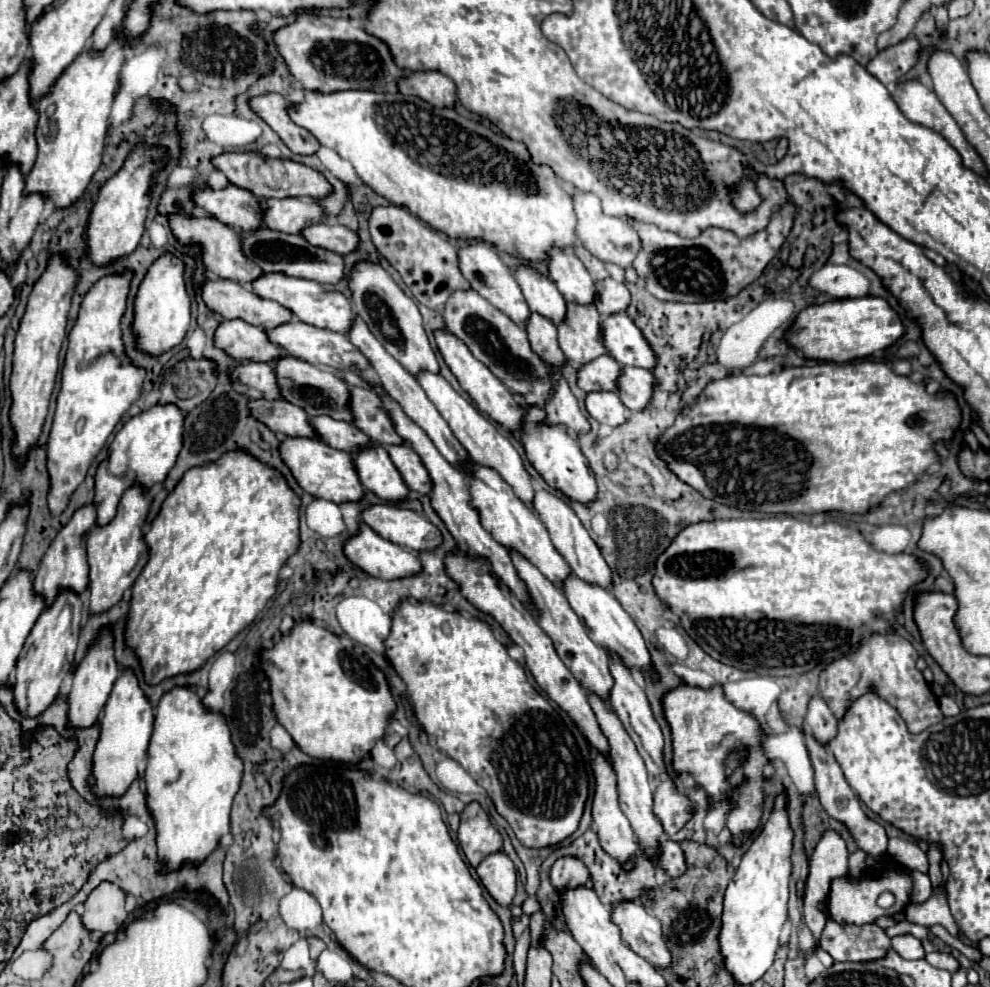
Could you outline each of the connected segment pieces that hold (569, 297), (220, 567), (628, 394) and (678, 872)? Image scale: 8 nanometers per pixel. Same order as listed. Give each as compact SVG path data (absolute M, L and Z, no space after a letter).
M554 248L548 262L550 276L554 278L558 290L566 302L574 304L594 304L596 302L596 282L576 258L574 252L564 252Z
M230 450L230 454L222 454L222 458L218 458L218 462L210 462L210 466L194 466L194 470L188 470L182 476L182 482L178 482L178 486L168 494L158 518L152 522L152 528L144 536L150 546L150 558L134 584L132 606L130 606L128 622L126 622L126 644L130 648L134 648L136 654L140 656L140 664L142 664L144 678L148 684L158 684L164 678L198 670L200 666L204 666L204 662L210 656L214 656L218 650L222 650L240 630L244 630L258 616L258 612L266 606L266 602L276 592L280 568L286 564L286 560L292 554L296 554L296 550L300 546L298 508L300 508L300 498L288 486L286 478L278 470L270 468L268 464L258 462L258 458L254 458L252 454L246 454L246 450Z
M628 366L622 370L622 376L618 380L618 396L628 410L640 412L650 404L656 382L658 380L650 370Z
M666 838L662 842L662 852L658 856L658 866L666 872L666 876L670 878L678 878L686 872L686 860L684 860L684 852L680 848L678 842L672 842L670 838Z

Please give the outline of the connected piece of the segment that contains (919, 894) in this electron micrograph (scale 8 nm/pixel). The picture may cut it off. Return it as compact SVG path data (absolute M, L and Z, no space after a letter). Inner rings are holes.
M904 868L910 878L912 878L912 892L910 892L910 902L914 904L922 904L932 896L932 886L930 886L930 878L928 874L922 874L918 870L908 870Z

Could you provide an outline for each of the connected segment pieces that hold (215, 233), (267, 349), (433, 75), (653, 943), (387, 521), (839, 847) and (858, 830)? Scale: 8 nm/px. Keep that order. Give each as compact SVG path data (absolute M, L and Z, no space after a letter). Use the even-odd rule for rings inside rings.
M170 214L170 228L182 244L192 244L192 242L202 244L204 264L216 276L238 282L238 284L246 284L246 286L252 284L254 278L262 276L262 268L254 266L254 262L250 262L250 258L246 258L242 254L242 248L240 248L242 232L240 230L226 226L226 224L218 222L216 218L186 218L182 214Z
M222 320L214 334L214 342L238 362L278 362L278 358L286 356L278 344L270 342L264 328L244 320Z
M412 72L400 80L398 88L402 94L418 96L438 108L454 108L456 102L454 82L442 72Z
M624 902L612 908L612 922L620 928L624 942L654 968L670 966L670 950L662 942L660 922L638 902Z
M376 504L364 510L362 520L382 538L414 552L434 550L442 544L442 532L424 516L394 504Z
M828 830L818 842L812 858L810 858L810 874L806 880L806 896L804 896L804 920L812 930L814 938L822 934L826 924L826 914L818 910L818 904L828 898L832 880L844 876L848 870L848 852L844 840Z
M806 734L806 746L808 746L808 752L810 752L810 758L812 758L812 768L814 768L814 782L816 782L816 792L820 796L820 802L824 806L824 810L838 822L846 824L848 832L852 834L852 838L856 840L858 848L864 850L866 854L884 854L886 852L886 846L888 846L888 836L886 836L886 830L876 822L876 820L870 820L862 806L860 806L860 800L858 796L854 794L854 790L850 788L850 784L844 780L844 774L842 774L842 768L838 766L836 758L830 756L830 752L818 744L810 734Z

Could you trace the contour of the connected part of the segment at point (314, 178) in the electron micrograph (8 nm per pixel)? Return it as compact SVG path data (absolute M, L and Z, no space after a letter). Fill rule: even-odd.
M226 152L214 158L214 166L226 174L226 178L240 188L254 192L260 198L326 198L334 192L332 184L314 168L292 162L292 160L272 160L258 152Z

